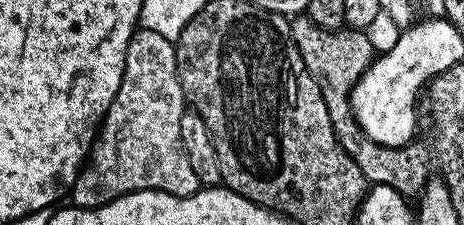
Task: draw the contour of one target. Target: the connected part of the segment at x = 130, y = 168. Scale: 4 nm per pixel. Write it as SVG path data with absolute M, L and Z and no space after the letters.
M139 27L128 42L120 90L116 90L116 98L112 98L112 106L108 106L102 119L90 155L68 193L69 199L74 199L71 200L73 207L99 208L101 204L140 190L156 190L173 196L191 196L199 191L196 174L192 174L192 162L188 162L188 154L184 154L180 142L180 118L187 104L178 81L176 44L155 30Z

